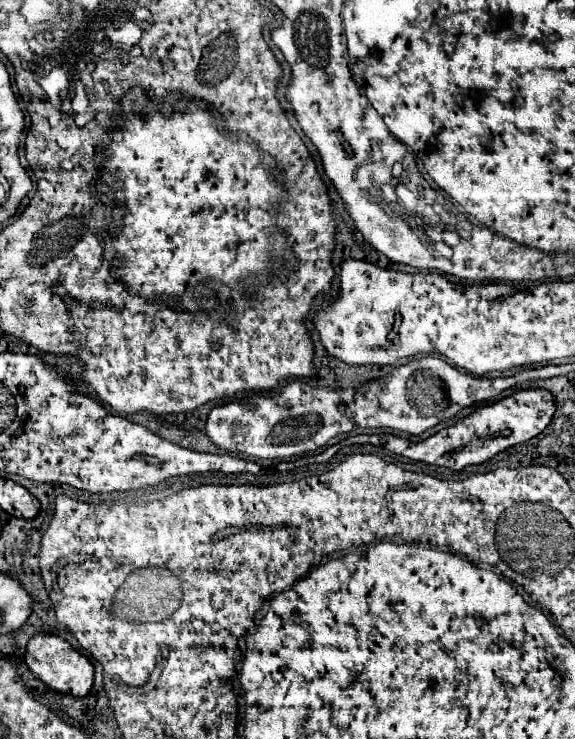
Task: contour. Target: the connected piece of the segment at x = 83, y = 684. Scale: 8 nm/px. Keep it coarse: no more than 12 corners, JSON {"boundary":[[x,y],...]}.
{"boundary":[[59,636],[31,638],[25,664],[47,688],[87,696],[91,662]]}

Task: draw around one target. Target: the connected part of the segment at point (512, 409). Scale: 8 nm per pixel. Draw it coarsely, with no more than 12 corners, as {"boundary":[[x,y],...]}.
{"boundary":[[545,390],[481,406],[391,450],[451,470],[483,464],[551,422]]}

